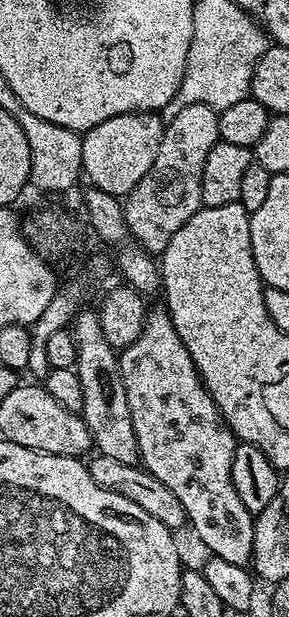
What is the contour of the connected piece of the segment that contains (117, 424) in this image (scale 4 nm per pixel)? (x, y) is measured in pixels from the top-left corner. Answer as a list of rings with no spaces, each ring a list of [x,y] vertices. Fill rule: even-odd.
[[[90,309],[80,311],[75,317],[73,334],[77,349],[74,368],[81,381],[81,391],[85,393],[81,414],[91,434],[94,450],[105,457],[114,457],[124,465],[136,465],[140,462],[137,433],[133,429],[129,401],[125,397],[125,381],[121,381],[119,357],[109,341],[105,341],[98,314]]]

